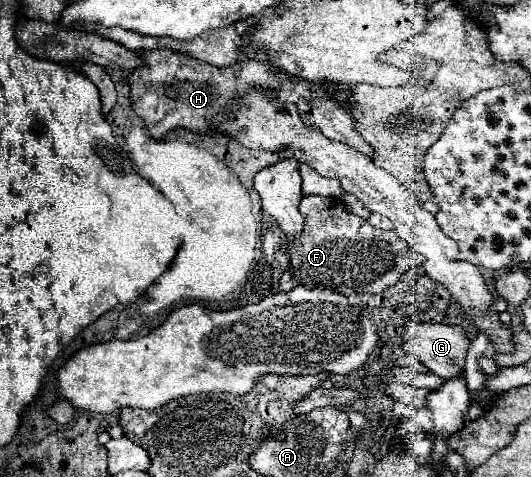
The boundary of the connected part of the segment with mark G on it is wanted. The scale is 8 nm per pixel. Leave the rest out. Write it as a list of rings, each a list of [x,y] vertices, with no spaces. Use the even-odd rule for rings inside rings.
[[[415,323],[413,325],[413,335],[409,335],[405,331],[405,349],[409,353],[413,353],[423,365],[427,365],[427,369],[443,379],[451,379],[455,375],[459,375],[463,371],[463,363],[465,363],[465,355],[467,355],[467,347],[471,343],[471,339],[465,335],[463,327],[457,325],[441,325],[441,323]]]

